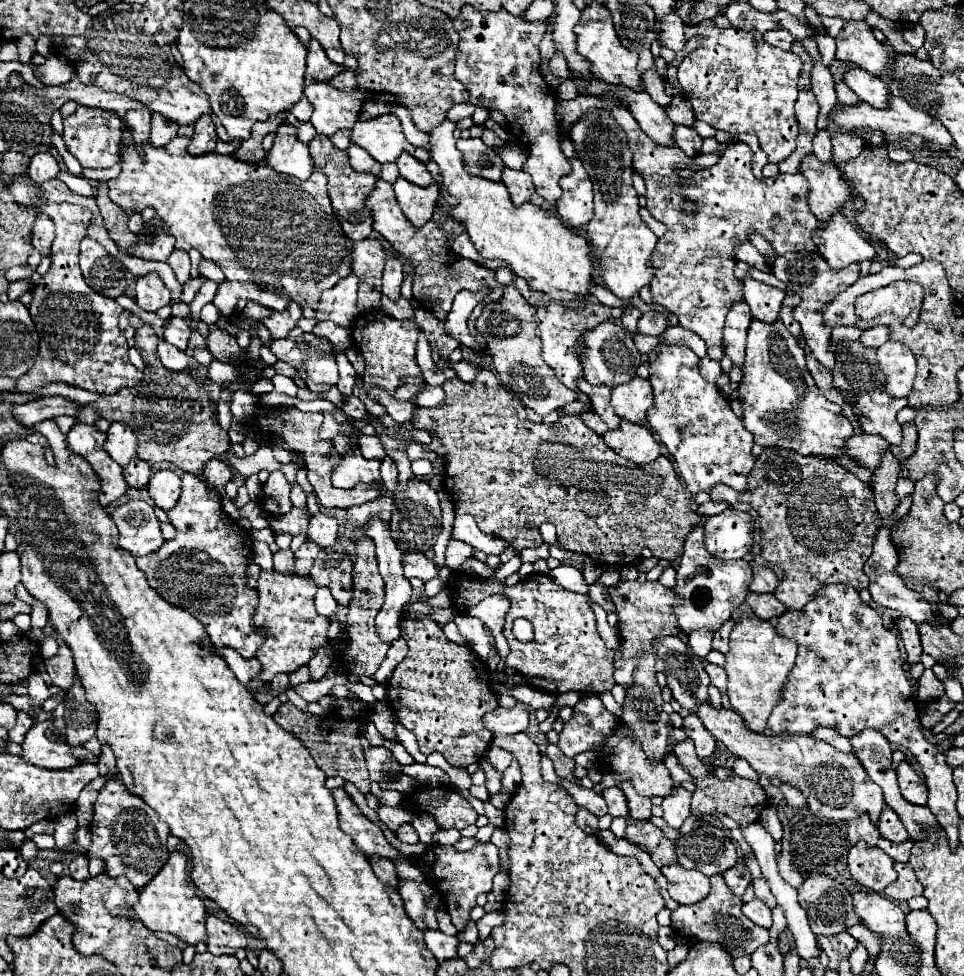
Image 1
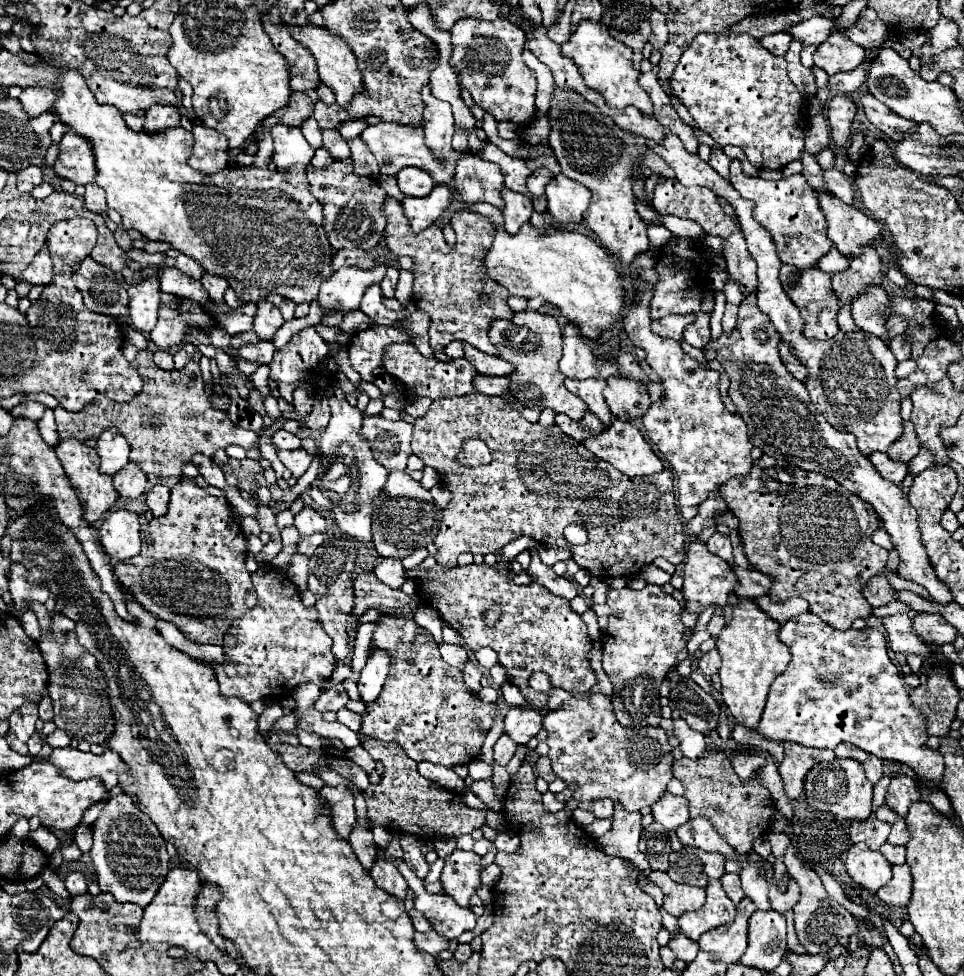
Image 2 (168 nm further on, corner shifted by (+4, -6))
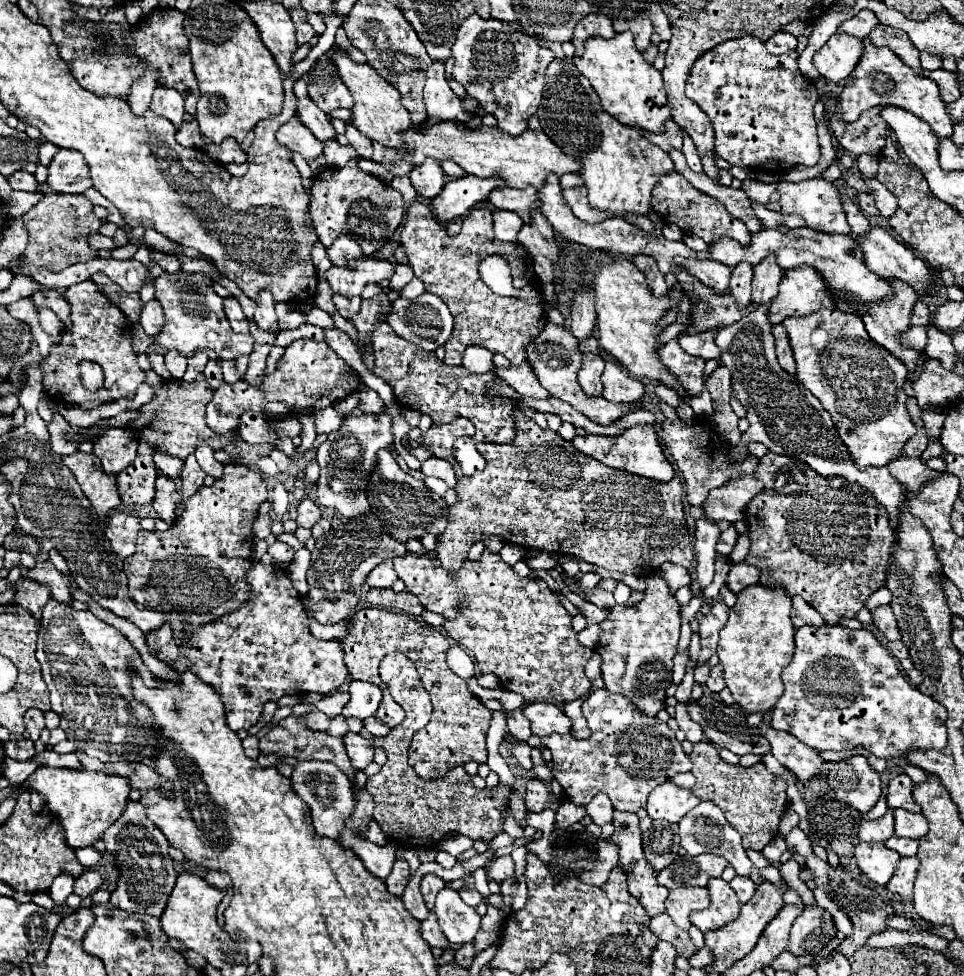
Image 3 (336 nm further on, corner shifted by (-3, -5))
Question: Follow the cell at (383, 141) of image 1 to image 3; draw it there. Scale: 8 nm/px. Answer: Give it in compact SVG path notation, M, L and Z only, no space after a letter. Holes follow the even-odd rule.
M443 121L433 127L425 127L423 133L407 131L405 143L407 143L409 153L413 155L411 163L399 159L399 155L395 155L395 151L387 151L385 147L379 147L379 143L373 143L375 153L373 153L371 161L381 163L393 175L409 175L409 171L427 157L435 159L439 163L445 159L453 159L459 167L465 169L467 175L475 175L475 177L483 177L483 179L491 177L491 175L501 175L509 187L517 187L517 189L525 189L527 185L541 189L545 185L547 175L551 175L551 173L561 177L565 173L579 173L583 169L583 165L577 159L565 155L543 131L525 129L517 137L503 135L503 131L499 131L497 127L491 127L491 131L487 127L463 131L461 127Z

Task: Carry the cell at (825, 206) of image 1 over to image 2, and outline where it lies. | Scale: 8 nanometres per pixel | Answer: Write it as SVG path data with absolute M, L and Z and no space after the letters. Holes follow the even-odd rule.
M830 192L816 194L828 224L826 236L844 256L860 254L862 246L872 244L872 240L880 236L882 228L862 210L856 210L852 204L842 202L838 196Z

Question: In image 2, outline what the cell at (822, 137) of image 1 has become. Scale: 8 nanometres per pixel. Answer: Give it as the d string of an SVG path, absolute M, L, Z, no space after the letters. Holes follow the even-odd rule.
M826 168L826 170L822 170L822 174L824 174L824 182L832 194L840 196L844 202L854 204L854 186L844 172L840 172L838 168Z

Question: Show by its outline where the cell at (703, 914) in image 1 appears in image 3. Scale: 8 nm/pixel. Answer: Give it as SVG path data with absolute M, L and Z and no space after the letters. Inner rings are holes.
M721 877L711 879L707 889L709 889L709 897L711 897L709 907L703 909L703 911L693 911L691 913L691 923L697 929L701 929L703 933L711 931L711 929L719 929L725 923L735 921L735 917L739 915L737 895L729 887L727 881L723 881Z

